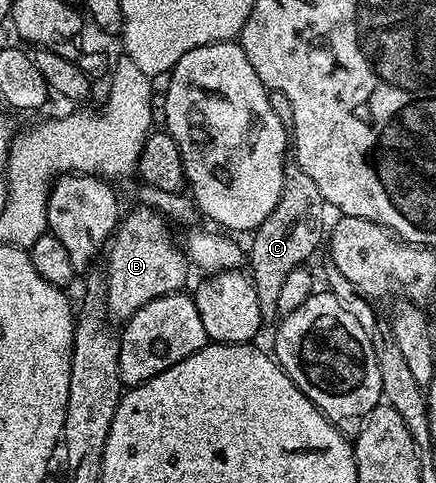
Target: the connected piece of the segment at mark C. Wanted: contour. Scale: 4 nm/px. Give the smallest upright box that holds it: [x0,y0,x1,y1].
[246,162,326,321]

